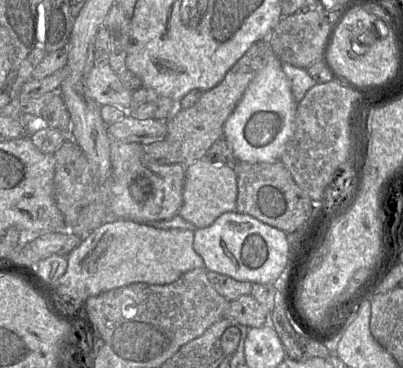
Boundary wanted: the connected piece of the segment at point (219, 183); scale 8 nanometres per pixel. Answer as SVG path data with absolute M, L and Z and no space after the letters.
M202 159L184 165L186 166L185 183L179 216L196 228L205 228L221 214L235 211L237 181L232 165L213 165Z

